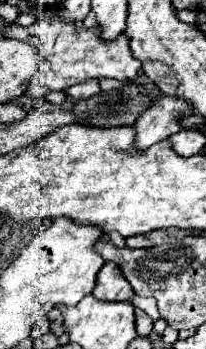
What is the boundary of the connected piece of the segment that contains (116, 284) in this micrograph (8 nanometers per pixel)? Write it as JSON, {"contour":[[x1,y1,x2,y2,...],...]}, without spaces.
{"contour":[[105,263,99,271,93,295,103,301,131,301,135,293,123,277,123,273,119,271,119,267,115,267,115,263]]}

